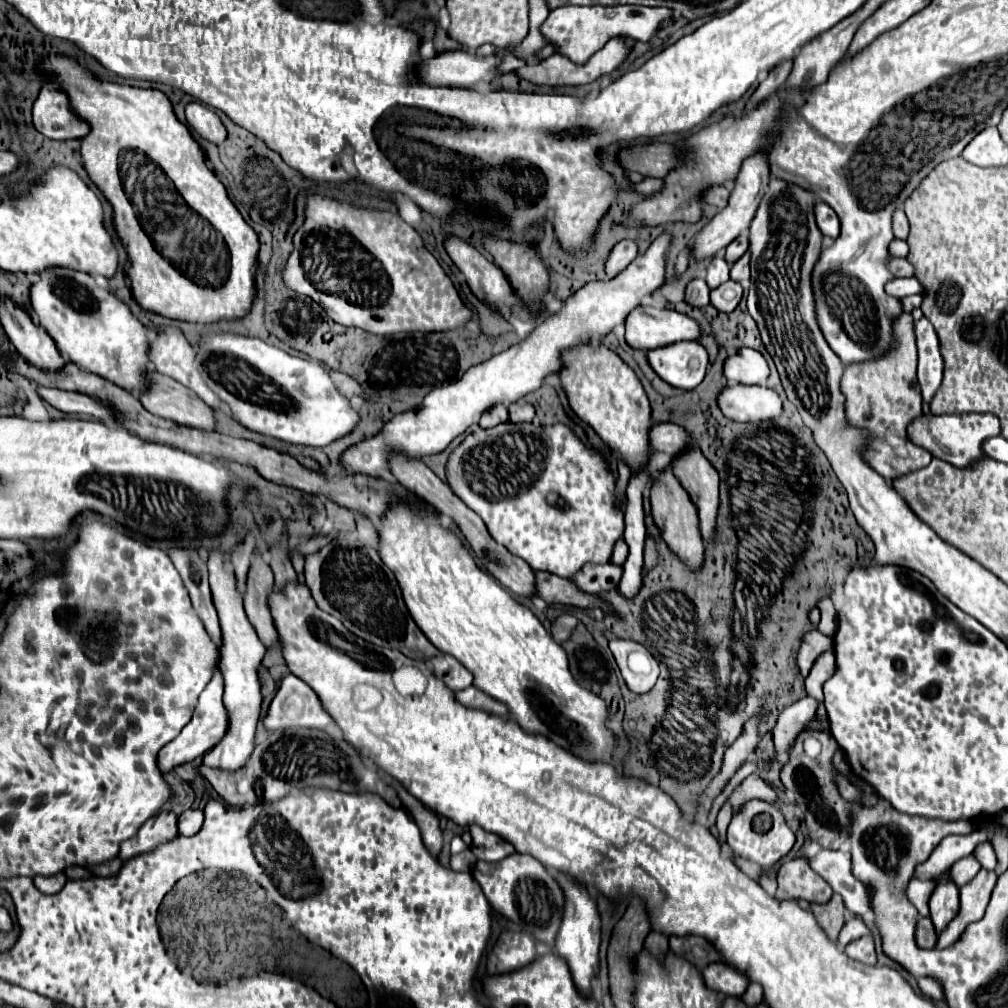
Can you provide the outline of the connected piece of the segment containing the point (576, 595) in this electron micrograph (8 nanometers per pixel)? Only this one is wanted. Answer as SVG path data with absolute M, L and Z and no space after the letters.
M534 571L536 575L536 595L540 599L544 599L546 603L564 603L564 605L576 605L576 607L600 607L600 609L608 609L608 605L588 593L580 593L580 589L576 589L576 585L570 579L560 579L552 573L546 571Z

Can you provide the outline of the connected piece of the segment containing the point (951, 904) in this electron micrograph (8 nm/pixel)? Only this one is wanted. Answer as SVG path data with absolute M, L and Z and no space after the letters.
M944 875L944 879L938 879L938 885L930 897L930 919L936 927L936 931L944 931L948 923L958 915L960 911L960 895L958 887Z

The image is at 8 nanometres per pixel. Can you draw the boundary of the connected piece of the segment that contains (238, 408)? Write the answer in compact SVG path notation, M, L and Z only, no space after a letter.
M228 333L202 335L196 367L200 367L208 387L230 407L232 417L250 431L288 443L326 447L352 433L360 423L360 413L352 409L322 365L294 357L260 339Z

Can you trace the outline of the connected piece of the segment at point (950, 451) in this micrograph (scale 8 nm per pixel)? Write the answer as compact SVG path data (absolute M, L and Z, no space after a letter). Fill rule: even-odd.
M962 413L962 415L922 415L908 427L908 437L922 447L928 447L934 457L948 461L954 467L968 469L986 457L982 445L986 439L1000 435L1000 421L994 413Z

